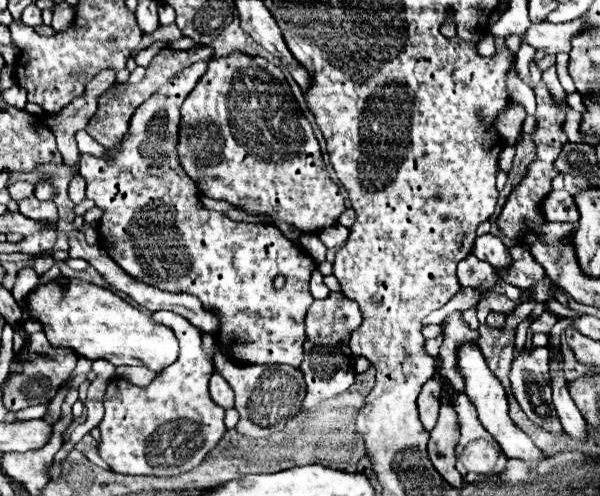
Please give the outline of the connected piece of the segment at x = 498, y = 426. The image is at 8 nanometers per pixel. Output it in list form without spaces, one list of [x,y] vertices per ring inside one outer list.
[[[464,345],[460,347],[460,353],[458,353],[458,367],[460,367],[460,373],[464,375],[466,379],[466,395],[468,399],[472,401],[472,405],[476,407],[478,411],[478,419],[480,423],[484,425],[484,429],[500,443],[502,451],[506,453],[506,457],[516,457],[516,459],[524,459],[528,463],[538,463],[544,459],[544,453],[532,443],[530,437],[526,437],[526,433],[522,433],[514,423],[512,419],[508,417],[508,399],[506,399],[506,393],[504,393],[504,387],[500,385],[500,381],[490,373],[486,361],[484,361],[484,355],[480,351],[478,345]]]

